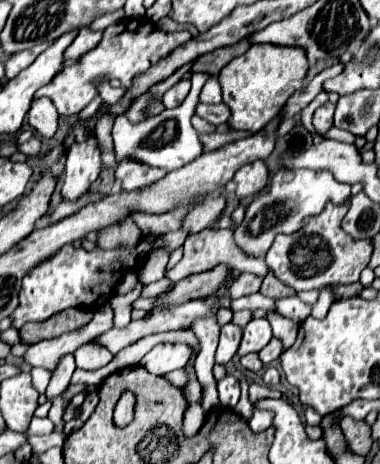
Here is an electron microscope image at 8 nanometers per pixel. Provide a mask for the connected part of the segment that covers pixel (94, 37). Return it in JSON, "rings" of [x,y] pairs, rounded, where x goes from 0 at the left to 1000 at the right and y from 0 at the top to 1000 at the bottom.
{"rings":[[[213,63],[203,71],[203,80],[192,84],[192,93],[171,106],[171,131],[176,136],[197,136],[203,119],[218,119],[224,110],[245,106],[266,84],[266,67],[239,67],[239,63]]]}

